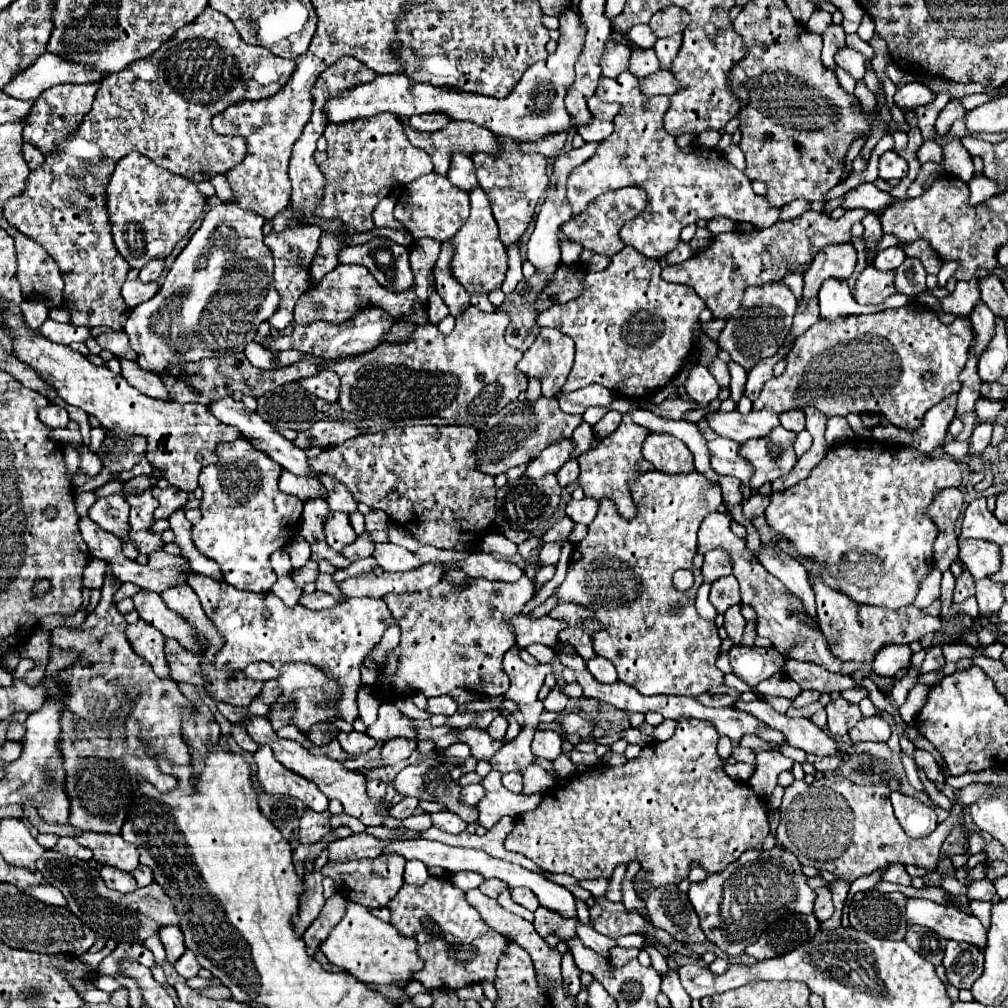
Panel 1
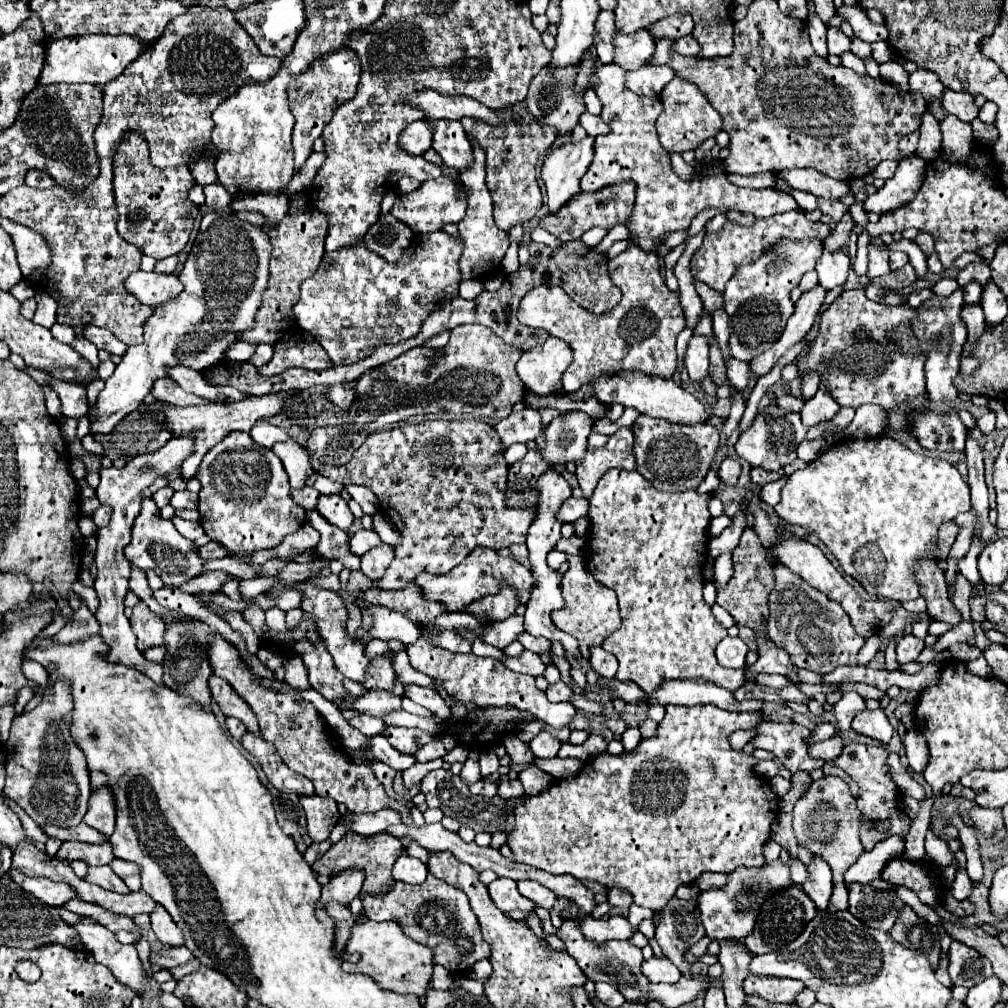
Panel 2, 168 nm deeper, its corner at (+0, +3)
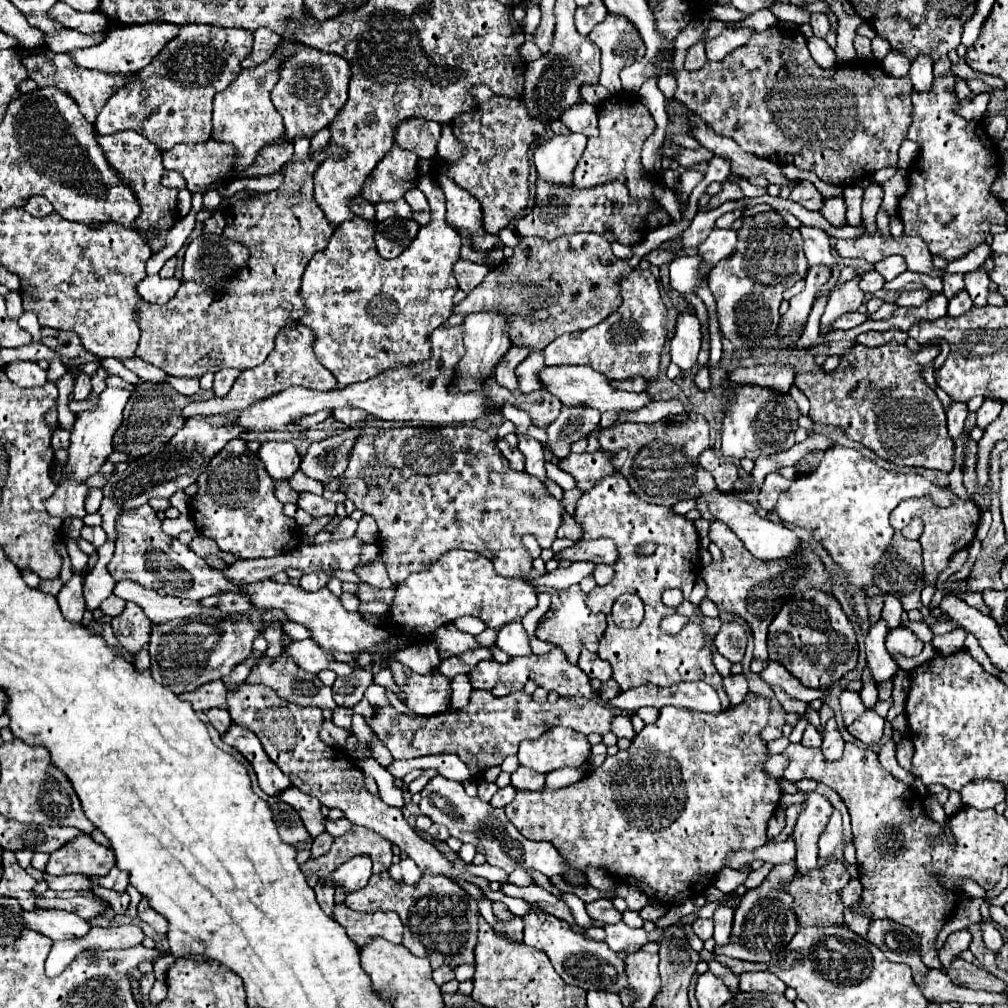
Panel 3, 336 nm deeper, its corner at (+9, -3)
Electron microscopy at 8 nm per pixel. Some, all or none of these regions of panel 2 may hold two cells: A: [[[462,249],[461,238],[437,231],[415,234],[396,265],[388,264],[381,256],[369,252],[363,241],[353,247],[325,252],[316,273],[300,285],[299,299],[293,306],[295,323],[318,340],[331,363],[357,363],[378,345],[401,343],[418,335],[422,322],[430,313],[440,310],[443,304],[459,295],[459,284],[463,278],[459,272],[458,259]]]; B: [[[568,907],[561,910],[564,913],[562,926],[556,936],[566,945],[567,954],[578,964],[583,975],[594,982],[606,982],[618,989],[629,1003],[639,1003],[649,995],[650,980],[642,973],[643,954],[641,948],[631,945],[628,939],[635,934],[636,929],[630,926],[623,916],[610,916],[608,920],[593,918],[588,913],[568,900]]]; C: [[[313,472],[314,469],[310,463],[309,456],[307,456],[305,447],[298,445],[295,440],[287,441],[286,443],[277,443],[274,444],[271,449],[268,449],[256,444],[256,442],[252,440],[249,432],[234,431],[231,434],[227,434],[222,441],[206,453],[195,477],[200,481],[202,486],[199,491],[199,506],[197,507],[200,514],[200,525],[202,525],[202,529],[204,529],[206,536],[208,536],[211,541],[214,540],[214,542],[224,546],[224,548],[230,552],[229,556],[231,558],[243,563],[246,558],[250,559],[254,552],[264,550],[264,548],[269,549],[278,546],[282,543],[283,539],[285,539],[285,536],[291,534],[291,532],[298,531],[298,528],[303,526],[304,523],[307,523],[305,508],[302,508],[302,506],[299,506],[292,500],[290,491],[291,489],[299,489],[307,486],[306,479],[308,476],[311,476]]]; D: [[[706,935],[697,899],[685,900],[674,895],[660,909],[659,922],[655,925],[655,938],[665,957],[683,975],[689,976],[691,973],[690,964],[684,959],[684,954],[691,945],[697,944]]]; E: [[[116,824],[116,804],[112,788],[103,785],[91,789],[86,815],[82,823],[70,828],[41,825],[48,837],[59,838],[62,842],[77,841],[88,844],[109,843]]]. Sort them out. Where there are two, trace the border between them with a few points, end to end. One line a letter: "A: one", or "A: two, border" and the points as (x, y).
A: one
B: two, border (565, 919), (571, 919), (584, 937), (591, 942), (602, 943), (609, 939), (627, 941)
C: two, border (271, 449), (279, 458), (291, 488)
D: one
E: two, border (82, 823), (95, 829), (108, 836)

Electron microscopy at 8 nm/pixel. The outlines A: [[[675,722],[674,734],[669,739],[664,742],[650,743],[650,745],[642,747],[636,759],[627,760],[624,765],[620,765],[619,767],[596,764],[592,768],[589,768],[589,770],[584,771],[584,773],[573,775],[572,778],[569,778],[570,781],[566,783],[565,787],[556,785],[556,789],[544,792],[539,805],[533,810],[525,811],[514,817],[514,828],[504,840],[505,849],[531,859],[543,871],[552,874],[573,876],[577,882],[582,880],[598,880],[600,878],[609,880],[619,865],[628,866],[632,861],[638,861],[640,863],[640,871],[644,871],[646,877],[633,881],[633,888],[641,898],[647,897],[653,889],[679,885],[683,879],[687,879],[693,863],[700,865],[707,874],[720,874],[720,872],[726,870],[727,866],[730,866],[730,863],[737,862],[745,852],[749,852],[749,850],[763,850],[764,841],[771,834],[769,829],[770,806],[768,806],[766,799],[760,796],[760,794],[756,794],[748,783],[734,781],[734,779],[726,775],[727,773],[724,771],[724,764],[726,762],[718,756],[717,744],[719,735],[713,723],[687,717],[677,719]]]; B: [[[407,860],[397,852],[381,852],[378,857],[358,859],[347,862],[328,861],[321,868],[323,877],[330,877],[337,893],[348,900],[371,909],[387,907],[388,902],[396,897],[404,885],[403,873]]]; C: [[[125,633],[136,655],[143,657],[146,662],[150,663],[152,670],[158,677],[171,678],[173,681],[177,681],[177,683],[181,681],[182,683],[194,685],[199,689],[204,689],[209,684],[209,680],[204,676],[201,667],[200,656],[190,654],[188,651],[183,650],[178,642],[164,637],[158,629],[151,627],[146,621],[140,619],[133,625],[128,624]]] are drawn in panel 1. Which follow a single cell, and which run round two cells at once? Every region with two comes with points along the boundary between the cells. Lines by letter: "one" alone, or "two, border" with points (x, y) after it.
A: one
B: one
C: two, border (167, 638), (163, 645), (163, 652), (169, 677)

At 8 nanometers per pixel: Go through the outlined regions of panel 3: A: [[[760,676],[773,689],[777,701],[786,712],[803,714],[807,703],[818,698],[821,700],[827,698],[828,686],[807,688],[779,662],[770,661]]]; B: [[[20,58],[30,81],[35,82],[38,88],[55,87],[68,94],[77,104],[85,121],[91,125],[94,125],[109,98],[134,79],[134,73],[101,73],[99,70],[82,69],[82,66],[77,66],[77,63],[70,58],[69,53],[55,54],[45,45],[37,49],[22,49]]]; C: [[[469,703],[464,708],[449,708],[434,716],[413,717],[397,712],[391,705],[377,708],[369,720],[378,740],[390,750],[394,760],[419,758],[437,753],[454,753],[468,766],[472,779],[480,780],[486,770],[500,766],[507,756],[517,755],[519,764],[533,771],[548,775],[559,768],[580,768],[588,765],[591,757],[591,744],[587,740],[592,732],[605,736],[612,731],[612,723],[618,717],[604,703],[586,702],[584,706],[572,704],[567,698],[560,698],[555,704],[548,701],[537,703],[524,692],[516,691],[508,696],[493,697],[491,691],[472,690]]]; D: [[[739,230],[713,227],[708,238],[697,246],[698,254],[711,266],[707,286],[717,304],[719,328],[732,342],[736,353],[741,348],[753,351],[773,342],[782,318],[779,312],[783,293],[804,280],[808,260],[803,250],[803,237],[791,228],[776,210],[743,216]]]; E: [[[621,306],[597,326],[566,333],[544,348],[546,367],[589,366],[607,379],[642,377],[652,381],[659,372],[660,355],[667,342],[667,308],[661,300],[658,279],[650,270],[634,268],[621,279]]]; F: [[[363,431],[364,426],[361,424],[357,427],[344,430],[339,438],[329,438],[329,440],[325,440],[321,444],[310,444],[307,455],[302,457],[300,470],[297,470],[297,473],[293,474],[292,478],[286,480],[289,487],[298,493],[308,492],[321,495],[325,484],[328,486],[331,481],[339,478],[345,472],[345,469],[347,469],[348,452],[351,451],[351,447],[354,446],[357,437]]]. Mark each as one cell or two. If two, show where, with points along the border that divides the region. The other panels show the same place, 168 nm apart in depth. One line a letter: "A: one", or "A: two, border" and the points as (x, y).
A: two, border (770, 685), (778, 685), (789, 695), (806, 703)
B: one
C: two, border (587, 735), (566, 725), (555, 725), (537, 739), (525, 739), (518, 746), (516, 754)
D: two, border (736, 230), (737, 237), (734, 250), (711, 267)
E: one
F: two, border (300, 469), (311, 477), (323, 486)

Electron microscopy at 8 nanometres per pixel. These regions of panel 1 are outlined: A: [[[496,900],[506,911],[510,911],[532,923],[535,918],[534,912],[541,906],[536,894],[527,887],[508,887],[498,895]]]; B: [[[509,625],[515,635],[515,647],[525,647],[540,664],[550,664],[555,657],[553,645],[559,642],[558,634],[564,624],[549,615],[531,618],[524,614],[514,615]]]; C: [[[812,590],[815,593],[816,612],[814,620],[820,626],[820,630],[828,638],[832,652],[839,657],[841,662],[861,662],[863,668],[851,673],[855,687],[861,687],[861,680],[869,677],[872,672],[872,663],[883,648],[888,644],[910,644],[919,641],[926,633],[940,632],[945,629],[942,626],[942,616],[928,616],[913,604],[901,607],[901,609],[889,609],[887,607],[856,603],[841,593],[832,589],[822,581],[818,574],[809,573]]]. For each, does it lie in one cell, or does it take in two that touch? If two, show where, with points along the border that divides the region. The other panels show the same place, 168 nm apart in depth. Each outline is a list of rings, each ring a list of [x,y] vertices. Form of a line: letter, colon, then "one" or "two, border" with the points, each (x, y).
A: two, border (511, 888), (510, 897), (533, 912)
B: two, border (525, 647), (532, 643), (541, 643), (552, 647)
C: one

